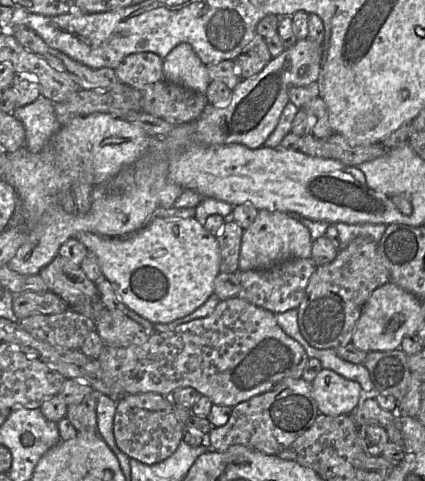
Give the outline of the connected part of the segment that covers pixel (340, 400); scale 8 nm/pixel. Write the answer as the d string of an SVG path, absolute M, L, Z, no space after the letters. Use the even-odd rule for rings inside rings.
M322 368L311 384L319 413L327 416L352 414L364 397L358 382L330 369Z

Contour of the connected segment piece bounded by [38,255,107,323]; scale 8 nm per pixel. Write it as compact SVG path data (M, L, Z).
M58 255L38 274L49 291L62 298L73 311L80 313L95 323L102 310L107 308L96 287L77 266Z

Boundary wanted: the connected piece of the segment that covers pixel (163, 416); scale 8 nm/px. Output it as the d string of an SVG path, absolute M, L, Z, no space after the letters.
M157 393L127 394L117 402L113 434L117 447L129 458L153 465L176 451L183 438L184 426L175 416L169 397Z

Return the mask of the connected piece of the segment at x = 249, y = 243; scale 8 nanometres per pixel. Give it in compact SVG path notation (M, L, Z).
M263 209L243 232L239 270L267 269L290 259L308 259L311 258L311 249L309 230L292 214Z

